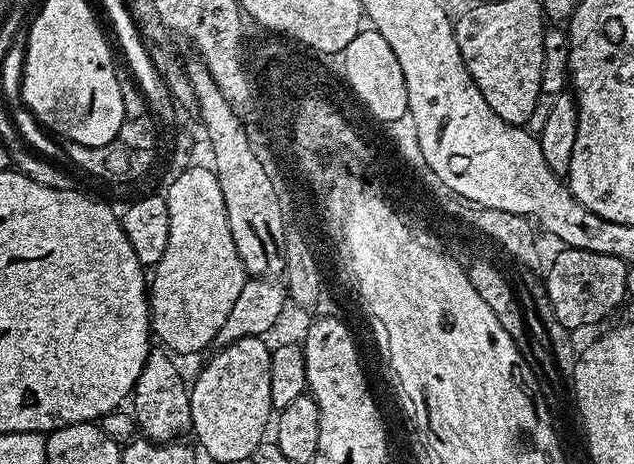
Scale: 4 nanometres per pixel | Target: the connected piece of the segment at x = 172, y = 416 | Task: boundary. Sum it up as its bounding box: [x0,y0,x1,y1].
[131,347,192,442]

